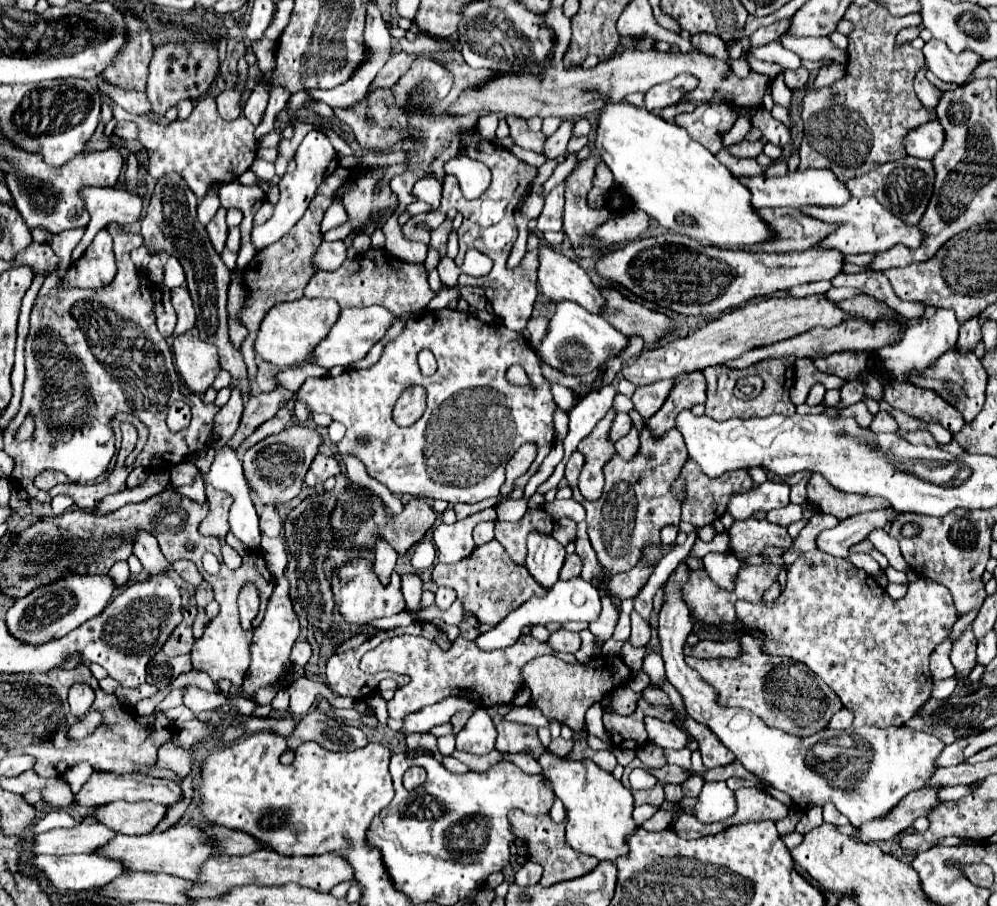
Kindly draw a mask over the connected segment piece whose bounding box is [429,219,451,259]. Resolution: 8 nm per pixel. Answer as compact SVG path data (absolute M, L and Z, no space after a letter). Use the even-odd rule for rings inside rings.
M447 219L443 225L439 225L437 229L431 229L429 235L431 235L431 247L439 251L441 259L445 257L445 249L447 249L447 241L451 233L451 219Z

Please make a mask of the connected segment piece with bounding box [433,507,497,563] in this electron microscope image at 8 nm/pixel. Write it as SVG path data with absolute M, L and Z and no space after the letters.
M483 509L479 513L473 513L461 521L455 521L453 525L437 525L433 531L433 542L438 552L438 562L449 563L459 561L465 555L469 555L475 549L473 543L473 529L479 521L495 521L495 509Z

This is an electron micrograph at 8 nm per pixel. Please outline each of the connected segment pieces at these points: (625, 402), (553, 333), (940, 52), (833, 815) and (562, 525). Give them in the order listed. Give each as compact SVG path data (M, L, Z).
M617 393L613 402L612 409L618 412L628 413L630 410L634 408L634 405L631 399L625 397L624 395Z
M557 303L557 311L549 321L549 333L541 341L537 353L551 367L567 373L567 375L583 375L591 373L595 367L601 367L609 355L619 355L619 351L629 341L617 329L613 329L601 315L593 315L577 303Z
M931 39L923 47L927 69L931 69L939 79L951 81L957 85L965 85L977 65L981 65L981 57L971 50L959 55L949 51L949 47L937 39Z
M823 805L823 821L825 823L831 823L831 825L837 825L837 827L843 827L843 825L849 825L849 819L845 815L841 815L833 805Z
M561 519L553 525L553 537L567 545L569 541L575 539L575 521L573 519Z

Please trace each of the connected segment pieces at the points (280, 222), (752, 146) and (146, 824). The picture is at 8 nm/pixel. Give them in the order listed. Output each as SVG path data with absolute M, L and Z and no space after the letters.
M315 129L315 131L309 131L305 135L305 139L301 141L297 153L295 153L295 171L287 173L281 177L279 181L279 193L281 193L281 199L279 203L275 205L275 213L273 217L261 225L261 227L253 227L251 231L251 241L255 245L257 251L261 251L261 247L269 247L273 243L277 243L277 239L281 239L283 235L287 235L287 231L291 231L291 227L303 217L305 209L309 207L313 195L317 193L319 185L337 169L337 153L329 141L329 137Z
M743 139L741 143L731 145L727 149L729 149L729 153L733 157L739 157L739 159L743 159L743 157L757 157L763 151L763 143L761 141L747 141L747 139Z
M113 801L95 811L97 819L119 831L123 835L145 835L155 829L155 825L165 817L167 805L149 803L149 801Z

